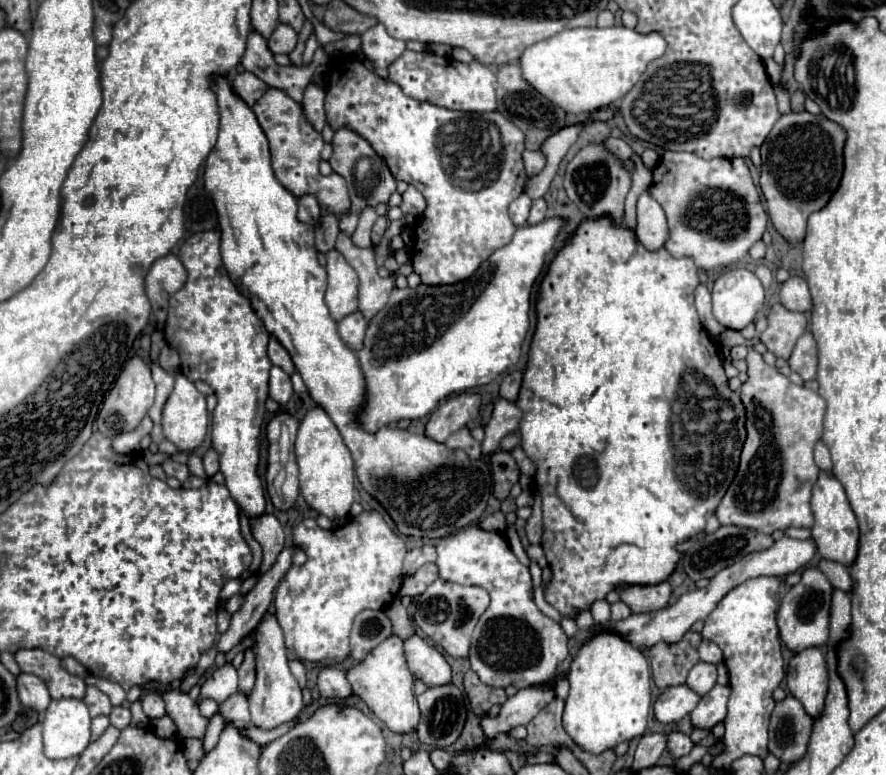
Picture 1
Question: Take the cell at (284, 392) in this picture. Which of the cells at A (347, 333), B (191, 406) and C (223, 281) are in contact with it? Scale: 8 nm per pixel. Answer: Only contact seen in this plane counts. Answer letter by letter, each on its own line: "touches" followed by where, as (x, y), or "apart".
A: apart
B: apart
C: touches (267, 381)

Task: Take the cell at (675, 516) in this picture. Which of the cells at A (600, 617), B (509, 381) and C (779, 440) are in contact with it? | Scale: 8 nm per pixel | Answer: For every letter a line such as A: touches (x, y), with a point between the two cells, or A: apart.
A: touches (595, 600)
B: touches (520, 386)
C: touches (740, 451)

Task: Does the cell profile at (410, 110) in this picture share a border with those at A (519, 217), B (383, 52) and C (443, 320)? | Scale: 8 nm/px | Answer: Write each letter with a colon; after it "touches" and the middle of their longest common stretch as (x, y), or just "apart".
A: touches (508, 210)
B: touches (379, 75)
C: touches (476, 270)

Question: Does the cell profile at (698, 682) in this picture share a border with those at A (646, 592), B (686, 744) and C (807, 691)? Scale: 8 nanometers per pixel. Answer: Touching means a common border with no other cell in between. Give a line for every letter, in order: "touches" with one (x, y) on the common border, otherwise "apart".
A: apart
B: apart
C: apart

